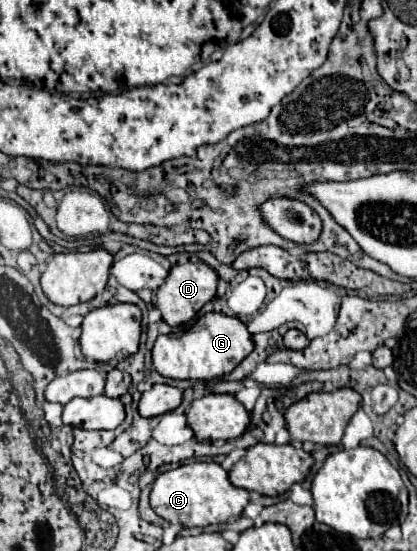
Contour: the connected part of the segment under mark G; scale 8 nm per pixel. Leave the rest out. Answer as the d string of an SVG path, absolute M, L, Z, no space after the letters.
M223 313L201 315L185 333L159 335L153 347L153 367L169 379L209 381L233 371L253 351L253 337L237 317Z

